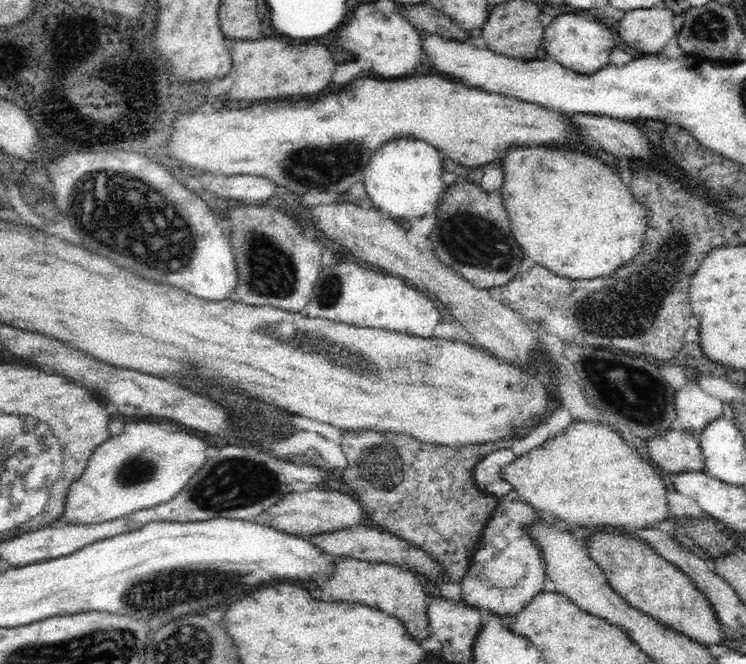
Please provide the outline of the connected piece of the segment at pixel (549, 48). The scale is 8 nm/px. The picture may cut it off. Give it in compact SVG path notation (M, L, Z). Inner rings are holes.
M560 14L556 20L545 27L541 48L547 52L547 56L559 62L564 68L573 70L578 74L594 74L603 66L609 63L608 56L612 53L614 42L612 41L612 32L594 18L582 18L578 14Z

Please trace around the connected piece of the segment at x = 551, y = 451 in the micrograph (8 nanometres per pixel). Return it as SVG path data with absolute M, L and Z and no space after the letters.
M578 422L570 424L568 432L560 438L550 440L546 446L538 445L526 456L514 460L511 448L494 450L484 456L475 466L474 484L485 494L494 498L506 496L510 490L516 490L518 498L529 504L535 511L553 516L561 522L574 526L614 526L625 530L652 528L658 522L664 522L668 516L666 488L656 470L644 462L634 450L622 440L622 434L602 423Z

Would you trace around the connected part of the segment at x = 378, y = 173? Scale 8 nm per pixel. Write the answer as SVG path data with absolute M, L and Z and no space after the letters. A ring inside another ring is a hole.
M400 138L378 148L363 170L365 193L376 210L390 218L425 217L436 212L446 188L442 181L444 156L430 144Z

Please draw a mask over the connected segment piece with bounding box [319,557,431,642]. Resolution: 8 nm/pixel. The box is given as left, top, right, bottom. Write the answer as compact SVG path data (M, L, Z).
M352 557L338 559L334 565L333 576L326 577L319 589L322 592L320 601L354 602L380 610L390 617L402 621L402 625L412 638L418 642L430 637L430 620L426 618L426 592L418 576L412 571L402 570L400 566L368 562Z

